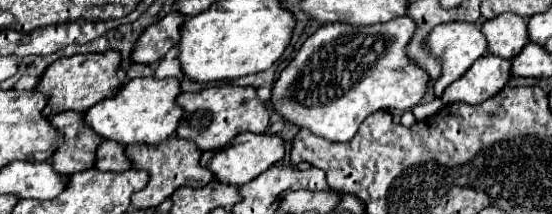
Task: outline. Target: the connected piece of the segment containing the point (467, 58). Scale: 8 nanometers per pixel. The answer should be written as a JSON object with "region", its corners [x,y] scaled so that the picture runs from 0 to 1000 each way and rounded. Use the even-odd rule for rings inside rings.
{"region":[[[821,98],[810,117],[792,117],[781,164],[770,192],[770,220],[795,266],[799,304],[803,304],[803,341],[795,360],[795,379],[788,388],[788,435],[792,463],[799,463],[806,407],[821,379],[828,379],[868,266],[875,266],[882,248],[882,182],[871,164],[871,117],[864,107],[842,107],[842,98]]]}

